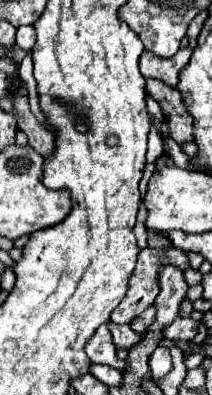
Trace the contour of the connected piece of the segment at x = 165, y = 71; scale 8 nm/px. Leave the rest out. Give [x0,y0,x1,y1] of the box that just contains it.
[139,47,191,87]

